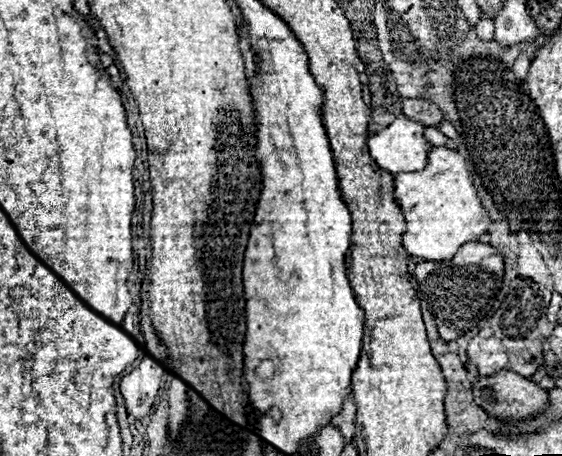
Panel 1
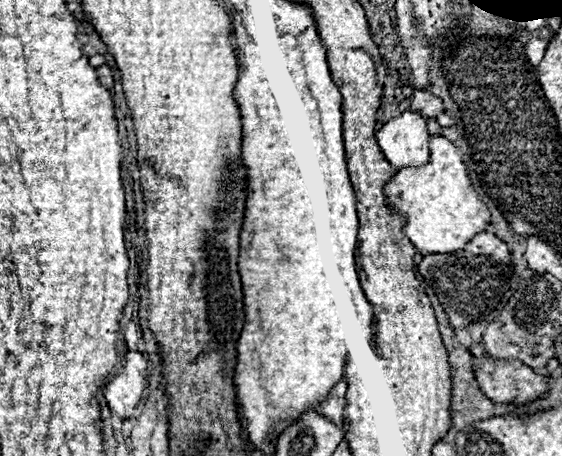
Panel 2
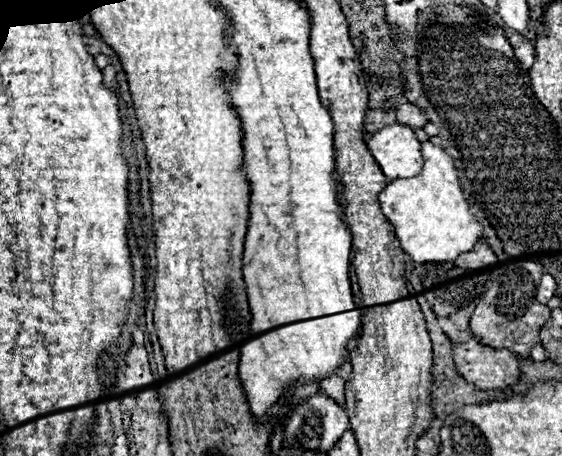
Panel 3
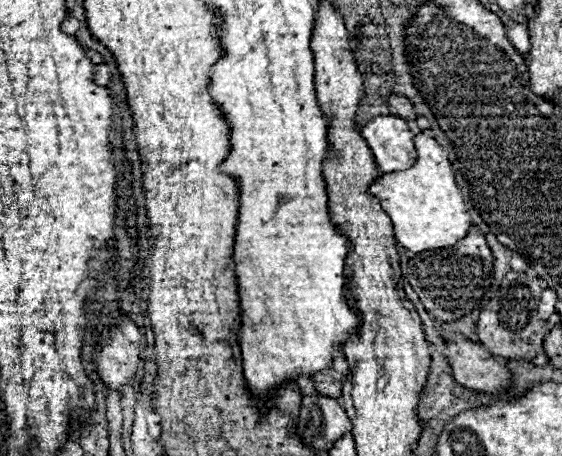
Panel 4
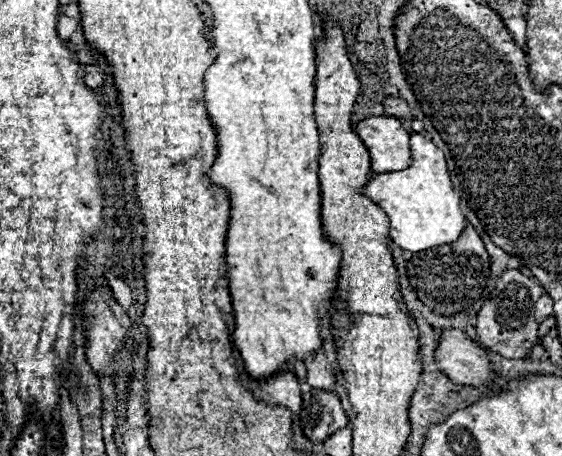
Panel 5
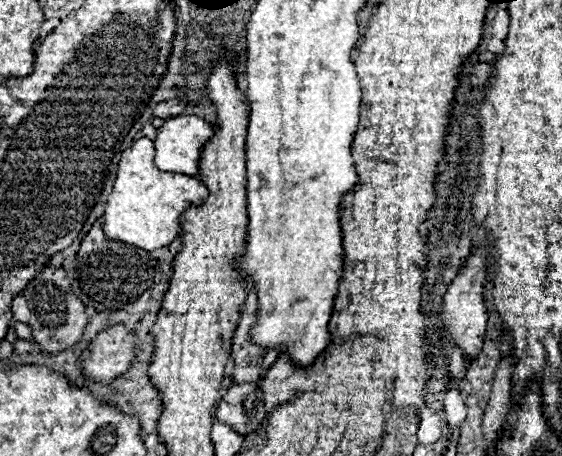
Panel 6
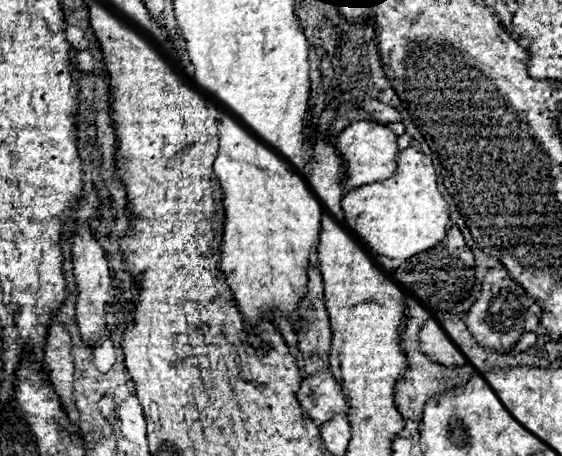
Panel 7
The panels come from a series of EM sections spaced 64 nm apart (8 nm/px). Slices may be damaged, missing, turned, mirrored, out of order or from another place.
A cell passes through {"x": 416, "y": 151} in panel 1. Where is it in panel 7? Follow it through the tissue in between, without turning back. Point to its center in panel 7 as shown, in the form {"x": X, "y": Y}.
{"x": 371, "y": 151}

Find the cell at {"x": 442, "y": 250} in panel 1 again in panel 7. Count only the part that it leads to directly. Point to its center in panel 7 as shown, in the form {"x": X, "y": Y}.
{"x": 402, "y": 216}

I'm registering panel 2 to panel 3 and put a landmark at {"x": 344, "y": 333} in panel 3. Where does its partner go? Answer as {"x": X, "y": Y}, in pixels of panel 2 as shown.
{"x": 338, "y": 342}

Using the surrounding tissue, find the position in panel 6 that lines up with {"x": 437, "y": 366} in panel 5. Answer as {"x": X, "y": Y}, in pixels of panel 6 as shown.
{"x": 124, "y": 366}

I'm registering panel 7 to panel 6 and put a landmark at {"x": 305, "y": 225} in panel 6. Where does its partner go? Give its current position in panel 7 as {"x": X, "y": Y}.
{"x": 265, "y": 215}

